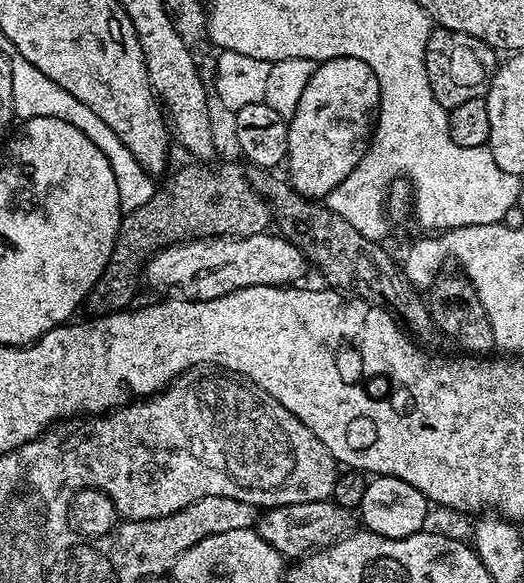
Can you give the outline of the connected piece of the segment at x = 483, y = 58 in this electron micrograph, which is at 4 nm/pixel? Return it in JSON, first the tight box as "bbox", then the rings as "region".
{"bbox":[426,28,498,110],"region":[[[433,28],[426,43],[426,75],[430,79],[434,99],[438,99],[442,108],[450,110],[458,107],[458,103],[466,103],[466,99],[484,97],[488,92],[488,82],[498,68],[496,57],[497,50],[482,43],[482,39],[474,39],[474,35]]]}

